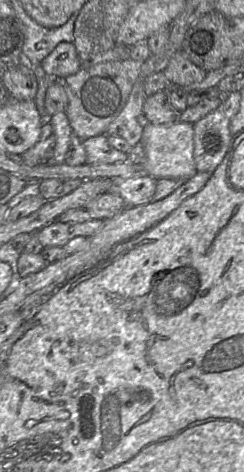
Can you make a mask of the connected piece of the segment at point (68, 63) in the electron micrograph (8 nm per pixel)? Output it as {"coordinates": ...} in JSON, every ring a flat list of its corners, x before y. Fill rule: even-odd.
{"coordinates":[[62,42,41,62,50,80,62,81,80,69,80,58,73,43]]}

